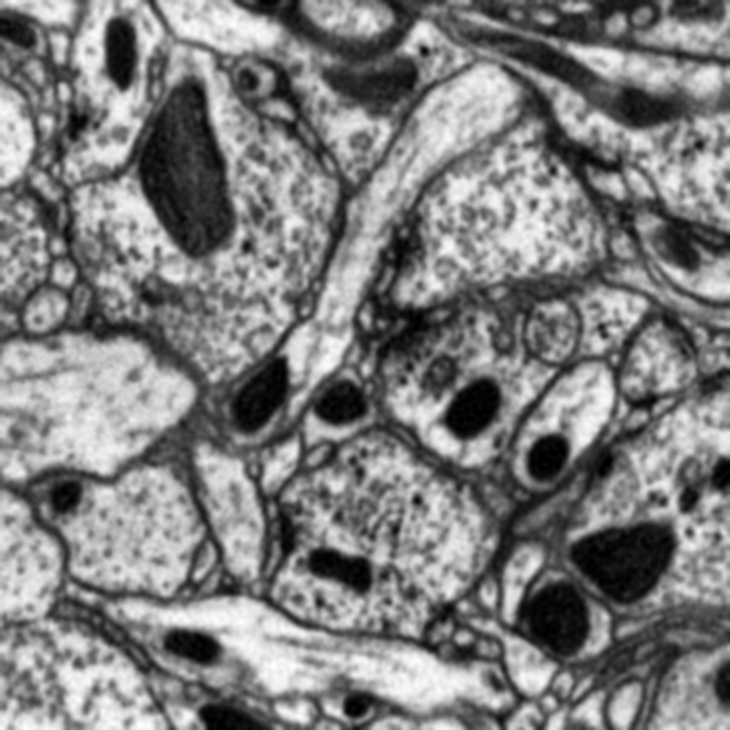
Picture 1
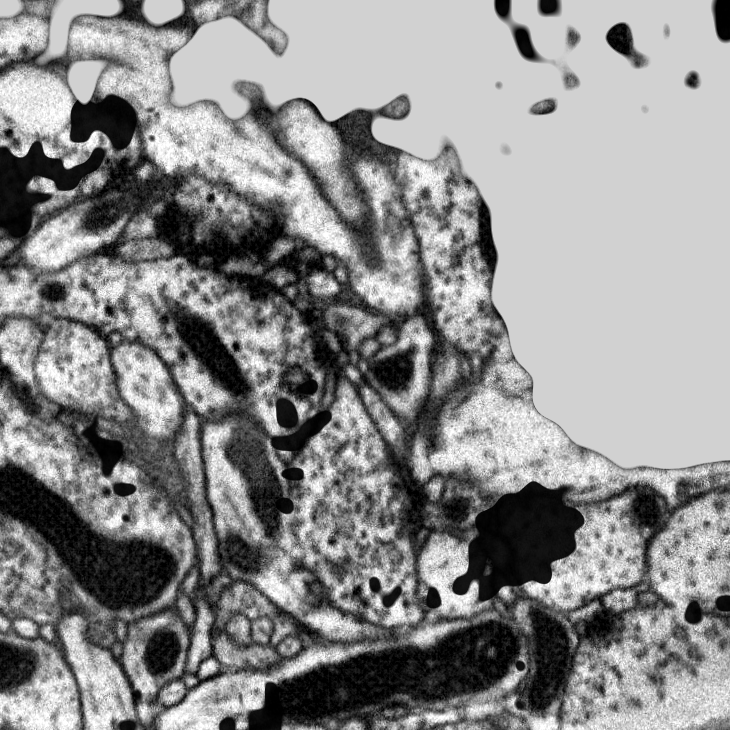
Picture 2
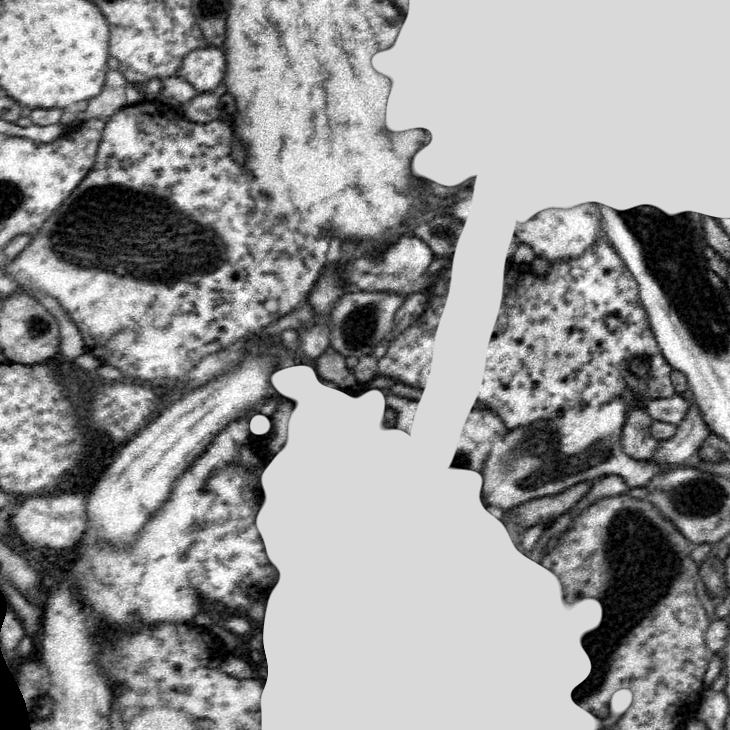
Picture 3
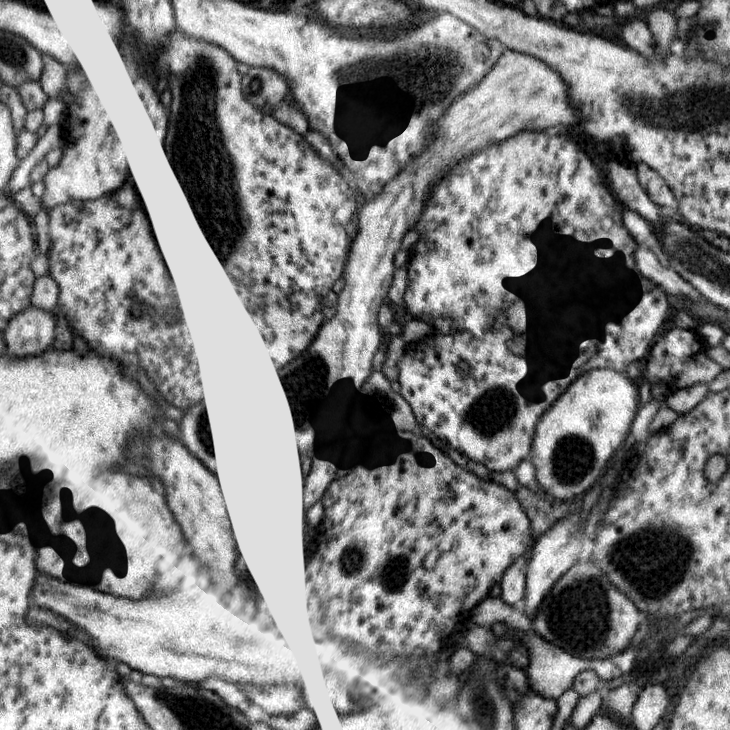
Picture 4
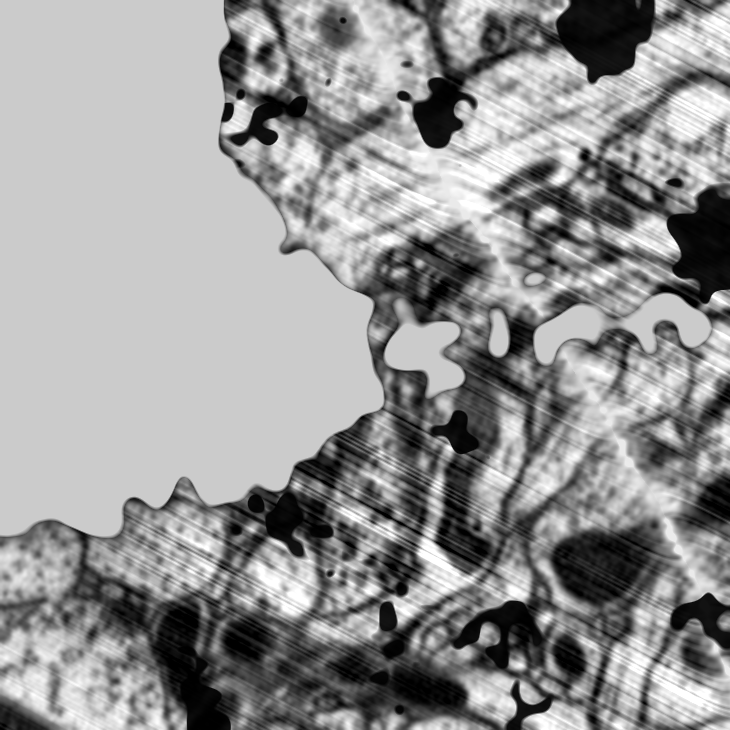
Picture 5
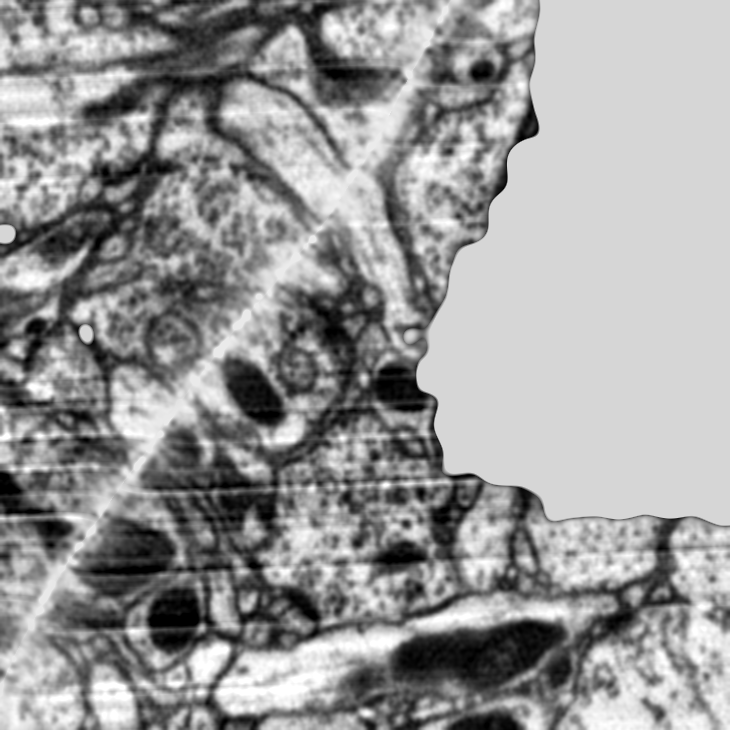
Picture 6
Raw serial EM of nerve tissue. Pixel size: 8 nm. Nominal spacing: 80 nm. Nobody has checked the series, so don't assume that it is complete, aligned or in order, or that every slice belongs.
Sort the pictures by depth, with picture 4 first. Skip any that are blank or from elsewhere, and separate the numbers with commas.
4, 1, 6, 3, 2, 5

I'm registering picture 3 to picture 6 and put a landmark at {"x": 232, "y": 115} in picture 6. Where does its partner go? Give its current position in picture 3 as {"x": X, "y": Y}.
{"x": 122, "y": 546}

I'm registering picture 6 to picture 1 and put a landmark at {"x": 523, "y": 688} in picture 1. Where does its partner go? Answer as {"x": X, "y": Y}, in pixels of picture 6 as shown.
{"x": 212, "y": 679}

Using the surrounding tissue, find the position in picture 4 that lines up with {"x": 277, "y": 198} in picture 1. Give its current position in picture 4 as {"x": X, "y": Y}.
{"x": 293, "y": 202}

